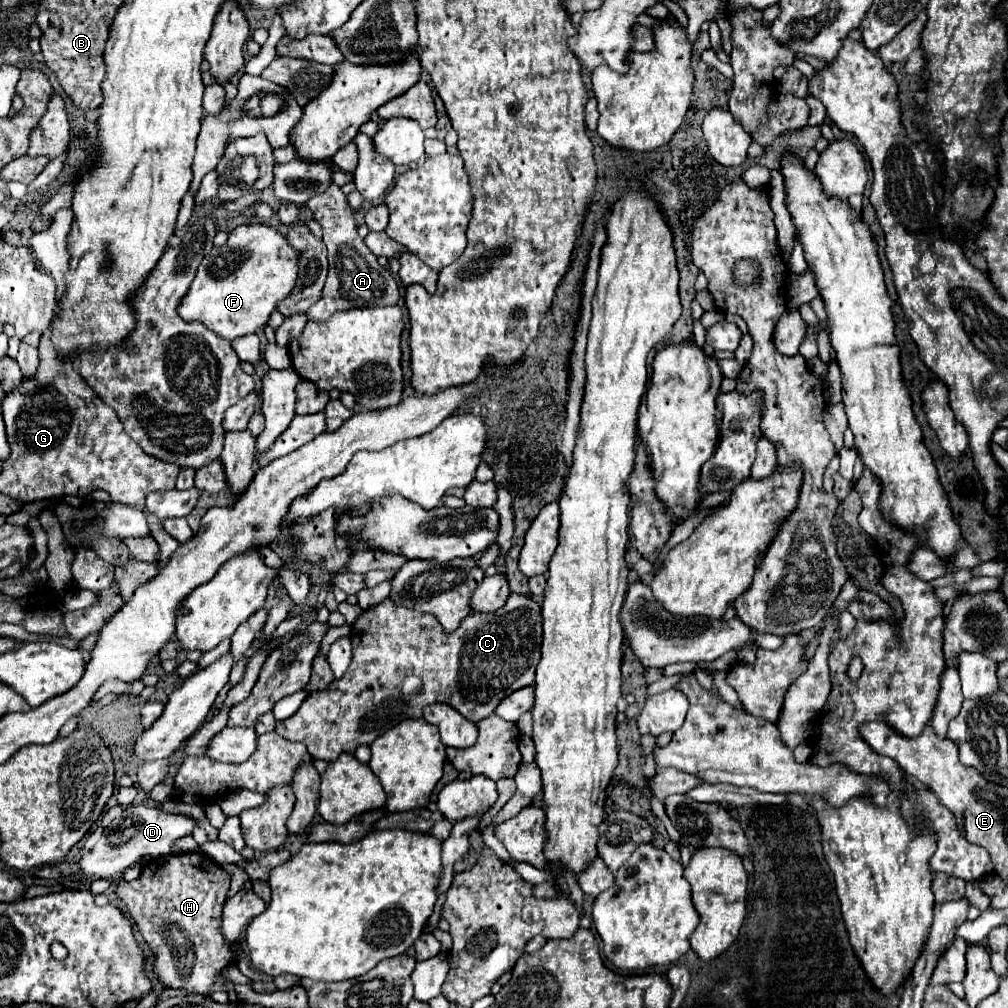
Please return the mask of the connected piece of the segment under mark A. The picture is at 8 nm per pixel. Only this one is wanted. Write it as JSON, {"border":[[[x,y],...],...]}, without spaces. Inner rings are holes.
{"border":[[[329,184],[323,194],[313,196],[307,202],[315,220],[323,228],[323,242],[329,250],[329,274],[323,288],[321,300],[307,310],[309,320],[329,320],[335,312],[351,310],[351,308],[383,308],[397,304],[399,286],[389,270],[385,270],[371,250],[365,246],[363,238],[357,234],[357,226],[353,220],[353,208],[347,204],[347,196],[341,192],[337,184]]]}

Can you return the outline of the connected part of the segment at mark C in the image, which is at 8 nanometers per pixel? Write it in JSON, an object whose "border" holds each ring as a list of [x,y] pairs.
{"border":[[[511,594],[505,602],[503,608],[499,608],[497,612],[491,612],[491,614],[471,614],[467,618],[461,620],[461,626],[451,632],[451,634],[443,634],[441,628],[439,628],[439,622],[433,618],[433,616],[427,616],[423,612],[417,612],[417,610],[407,610],[403,606],[397,606],[393,604],[389,598],[379,604],[379,606],[373,606],[369,610],[365,610],[357,620],[355,624],[351,626],[351,644],[353,644],[353,660],[351,660],[351,666],[347,668],[347,672],[343,674],[343,678],[339,680],[333,680],[331,682],[331,688],[327,692],[313,692],[305,698],[305,702],[301,704],[301,708],[295,712],[295,716],[283,720],[283,722],[277,722],[277,728],[275,732],[279,736],[283,736],[285,740],[291,740],[291,742],[301,742],[307,746],[307,752],[313,756],[313,758],[319,758],[319,760],[325,760],[325,762],[335,762],[343,752],[347,754],[353,754],[361,744],[363,746],[371,746],[377,736],[381,736],[385,730],[397,726],[401,720],[407,720],[407,718],[423,718],[423,708],[427,704],[435,704],[435,702],[443,702],[443,704],[449,704],[451,708],[455,708],[457,712],[461,712],[467,720],[471,722],[479,722],[483,720],[485,716],[493,714],[493,710],[497,708],[497,704],[513,694],[515,690],[519,688],[525,688],[525,686],[531,686],[535,682],[535,668],[539,664],[539,644],[541,644],[541,604],[535,602],[533,598],[529,596],[521,596],[521,594]]]}

